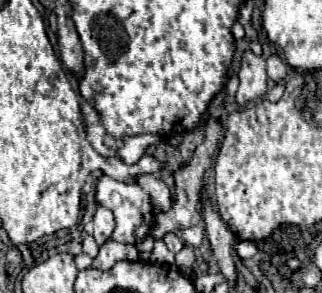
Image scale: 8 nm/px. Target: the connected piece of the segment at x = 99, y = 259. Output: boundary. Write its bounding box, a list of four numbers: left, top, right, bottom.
[92,239,139,271]

